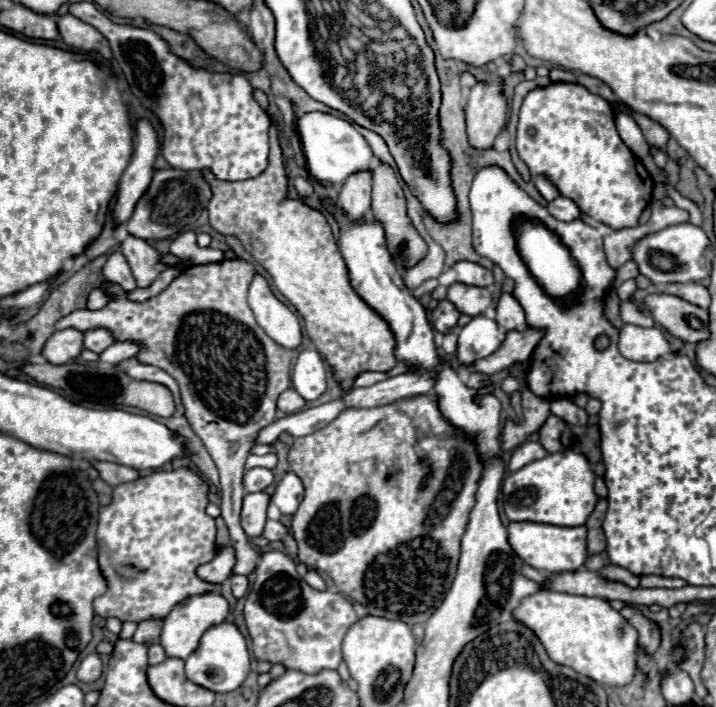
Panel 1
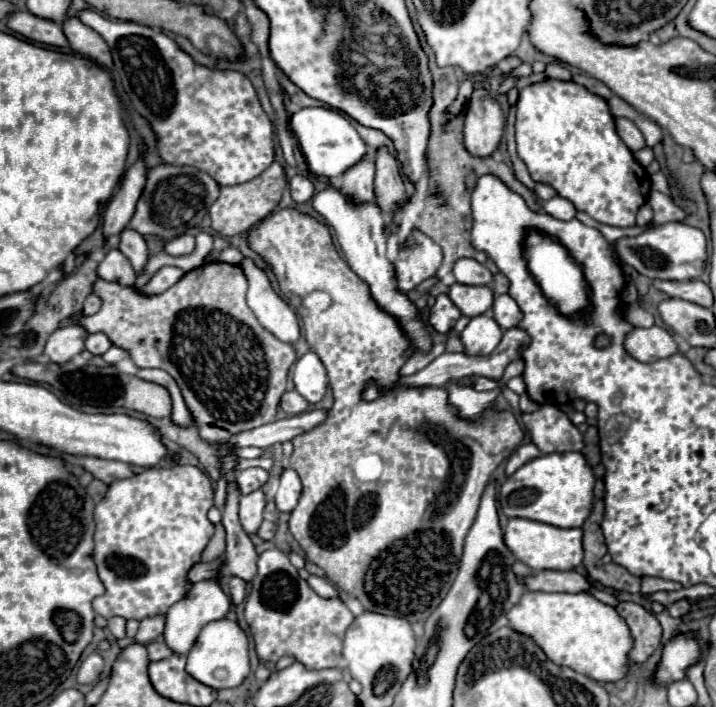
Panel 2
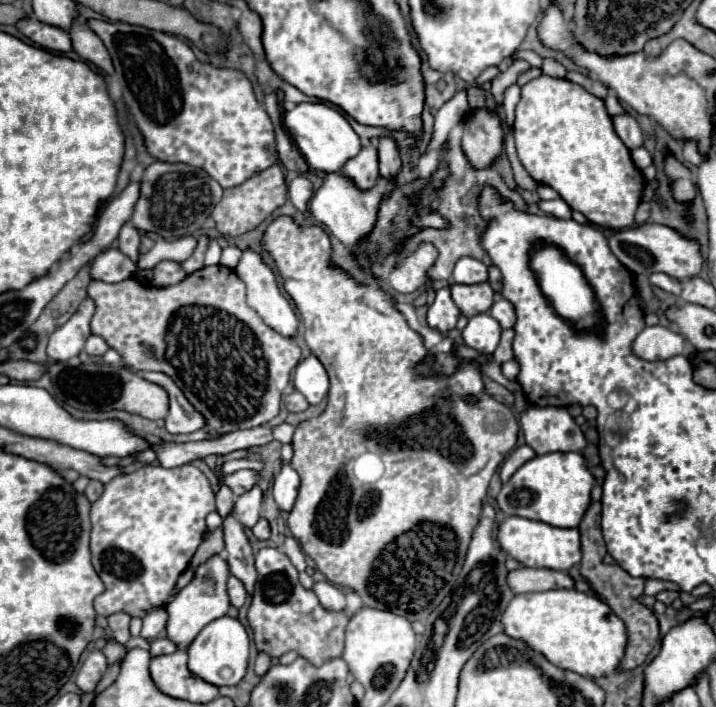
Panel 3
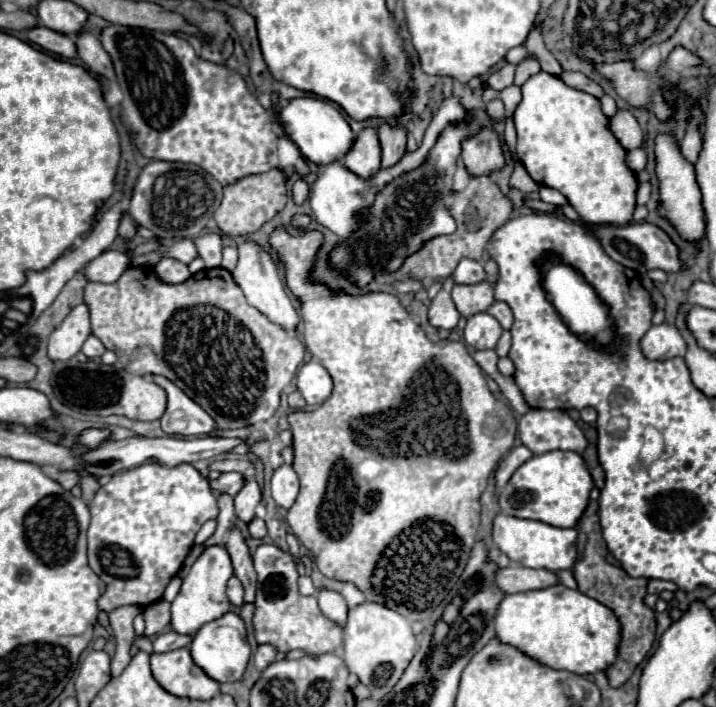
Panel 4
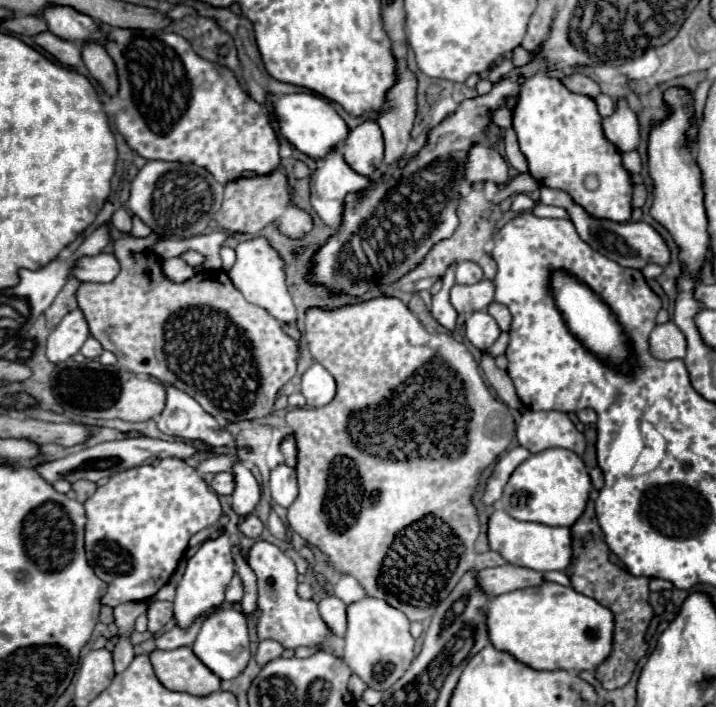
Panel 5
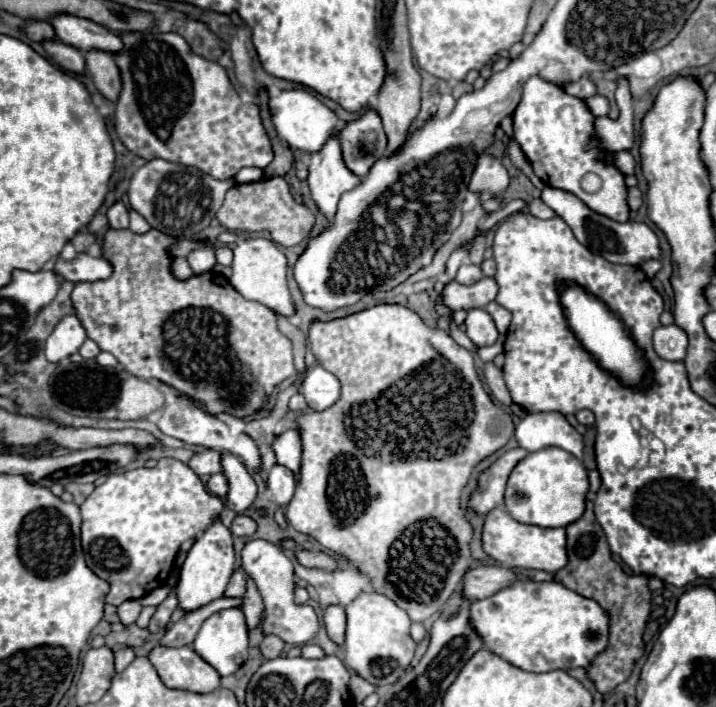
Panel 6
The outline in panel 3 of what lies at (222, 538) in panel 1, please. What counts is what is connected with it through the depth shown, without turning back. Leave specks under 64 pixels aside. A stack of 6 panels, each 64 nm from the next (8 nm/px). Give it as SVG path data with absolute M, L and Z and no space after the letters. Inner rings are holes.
M218 528L218 530L212 532L212 536L210 536L208 540L204 540L204 542L198 546L198 550L194 552L194 556L192 556L190 564L188 564L188 568L194 570L198 564L204 564L204 560L208 560L208 556L214 556L214 554L218 554L218 552L222 552L222 550L224 550L222 528Z

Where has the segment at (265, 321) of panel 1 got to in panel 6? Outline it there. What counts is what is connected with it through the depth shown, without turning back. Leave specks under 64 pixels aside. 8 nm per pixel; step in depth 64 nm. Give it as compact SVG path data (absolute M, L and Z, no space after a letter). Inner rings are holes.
M250 238L242 240L234 246L234 262L232 262L232 278L230 284L246 298L260 302L282 316L294 314L294 304L286 284L286 256L276 248L272 240Z

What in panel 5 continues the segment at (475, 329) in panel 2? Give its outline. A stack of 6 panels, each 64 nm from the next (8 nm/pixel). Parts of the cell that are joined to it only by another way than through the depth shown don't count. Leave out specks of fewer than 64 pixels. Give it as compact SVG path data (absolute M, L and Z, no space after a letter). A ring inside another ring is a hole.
M478 310L478 312L472 312L468 318L466 318L466 340L472 342L478 350L484 350L484 348L490 348L496 338L500 336L500 328L496 324L496 320L486 312L486 310Z

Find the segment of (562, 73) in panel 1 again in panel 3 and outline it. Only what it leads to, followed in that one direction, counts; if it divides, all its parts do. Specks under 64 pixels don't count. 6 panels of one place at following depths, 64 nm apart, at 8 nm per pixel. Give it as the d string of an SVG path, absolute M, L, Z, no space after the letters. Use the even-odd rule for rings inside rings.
M544 58L544 64L542 64L542 72L552 76L552 78L564 78L566 76L566 68L556 62L554 58Z

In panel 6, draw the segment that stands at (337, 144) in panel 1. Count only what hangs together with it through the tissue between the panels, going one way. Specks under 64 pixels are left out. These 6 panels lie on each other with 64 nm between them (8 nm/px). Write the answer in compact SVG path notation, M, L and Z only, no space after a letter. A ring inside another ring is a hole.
M302 88L282 90L278 96L270 98L270 116L272 124L280 136L280 140L288 142L290 148L300 148L306 152L316 152L324 146L328 136L336 132L336 116L330 108L326 108L318 98L308 94Z

